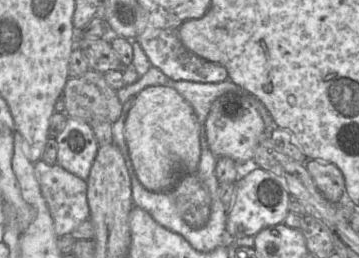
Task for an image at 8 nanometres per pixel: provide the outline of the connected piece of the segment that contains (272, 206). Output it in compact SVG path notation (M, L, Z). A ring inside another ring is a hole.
M252 165L237 180L234 205L227 215L226 229L236 240L244 236L256 236L261 230L281 224L289 213L290 193L283 178Z

